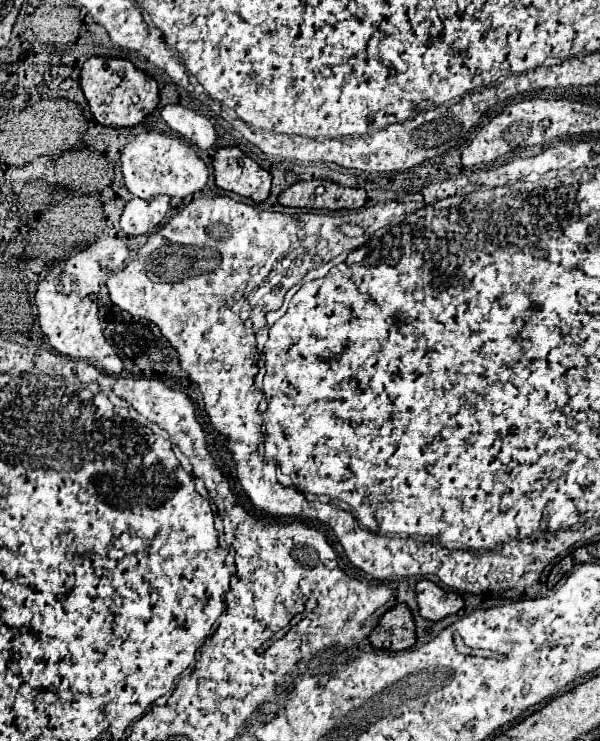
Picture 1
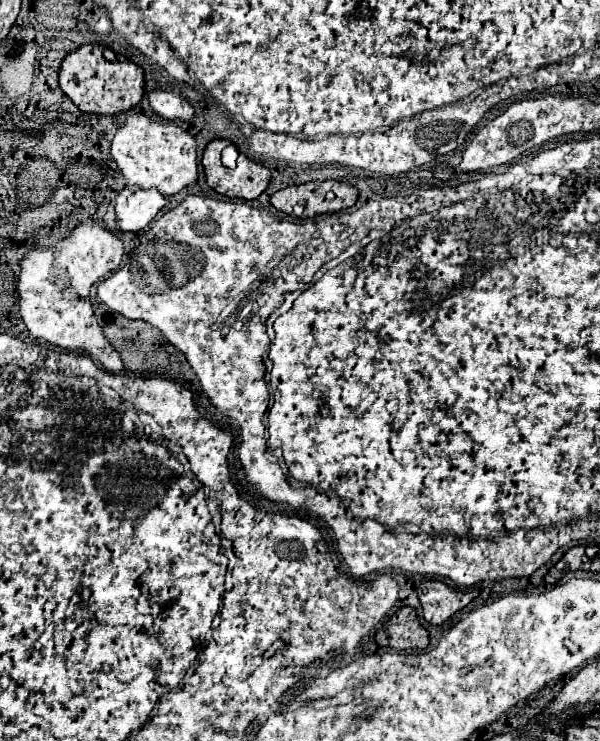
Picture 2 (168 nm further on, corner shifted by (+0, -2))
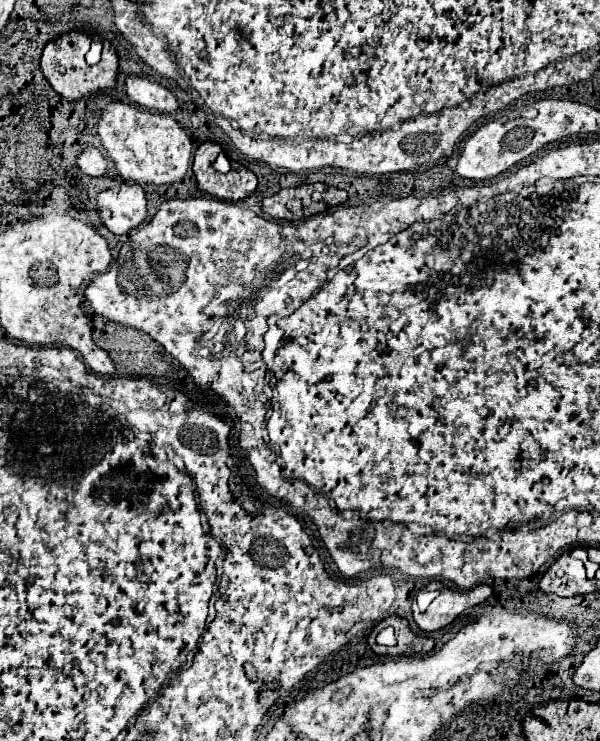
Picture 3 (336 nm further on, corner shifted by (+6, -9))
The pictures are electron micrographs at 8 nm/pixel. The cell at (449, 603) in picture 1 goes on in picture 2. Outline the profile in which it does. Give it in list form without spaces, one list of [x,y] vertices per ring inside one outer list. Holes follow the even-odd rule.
[[[427,580],[419,586],[419,602],[423,616],[429,624],[443,624],[463,606],[467,606],[477,596],[475,590],[451,588],[437,580]]]

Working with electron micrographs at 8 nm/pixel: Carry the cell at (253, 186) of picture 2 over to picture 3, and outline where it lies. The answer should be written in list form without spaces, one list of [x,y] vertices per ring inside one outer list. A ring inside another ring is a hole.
[[[205,141],[197,147],[193,157],[193,173],[199,189],[225,201],[239,201],[249,197],[257,187],[255,173],[237,163],[233,163],[227,173],[215,171],[213,163],[219,153],[221,145],[211,141]]]

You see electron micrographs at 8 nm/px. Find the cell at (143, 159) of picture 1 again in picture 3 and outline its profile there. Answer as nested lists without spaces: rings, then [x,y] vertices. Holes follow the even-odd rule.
[[[113,101],[101,111],[97,133],[121,177],[139,185],[169,185],[181,181],[191,163],[191,139],[171,115],[157,115]]]

